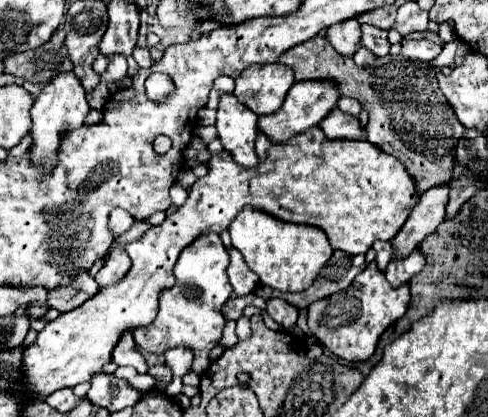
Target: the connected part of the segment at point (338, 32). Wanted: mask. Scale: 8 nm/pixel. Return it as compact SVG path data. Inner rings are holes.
M347 19L339 25L327 29L327 39L335 47L335 51L343 57L353 57L361 47L361 27L357 19Z

